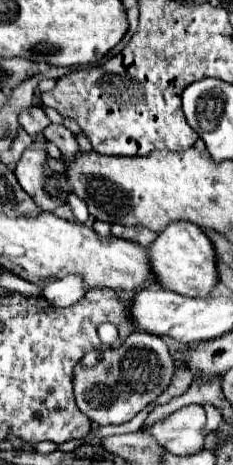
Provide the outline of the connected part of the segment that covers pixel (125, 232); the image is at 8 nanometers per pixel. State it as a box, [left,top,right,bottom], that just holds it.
[112,225,158,247]

